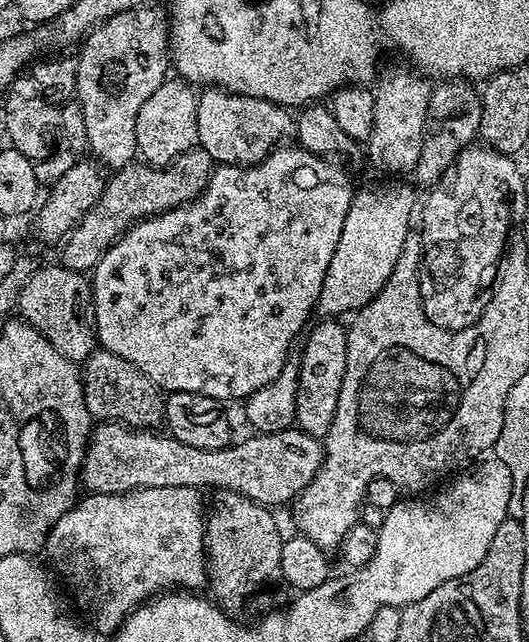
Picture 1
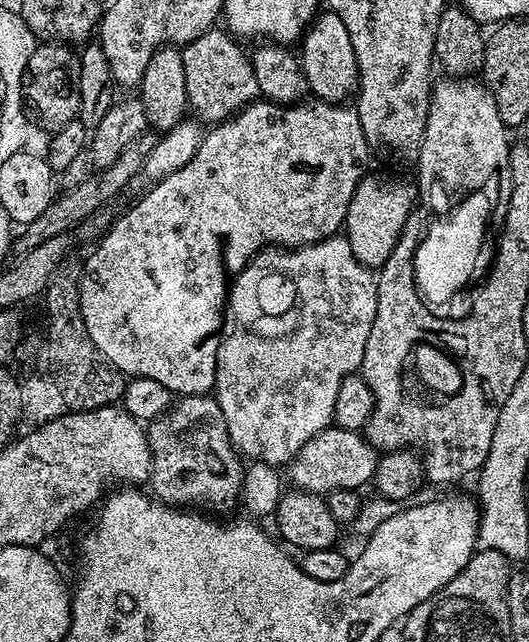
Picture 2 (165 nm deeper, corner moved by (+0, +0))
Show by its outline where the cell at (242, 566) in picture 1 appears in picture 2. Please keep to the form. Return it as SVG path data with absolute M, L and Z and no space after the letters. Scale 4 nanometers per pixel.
M215 395L181 396L157 420L147 425L152 455L150 492L155 499L173 508L224 514L241 499L245 461L232 445L228 423Z

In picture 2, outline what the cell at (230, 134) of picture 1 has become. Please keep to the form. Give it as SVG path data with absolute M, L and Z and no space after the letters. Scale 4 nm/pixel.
M214 27L194 38L194 42L183 45L182 67L186 69L188 103L205 125L215 126L229 120L260 96L249 53L235 43L239 44L227 31Z

